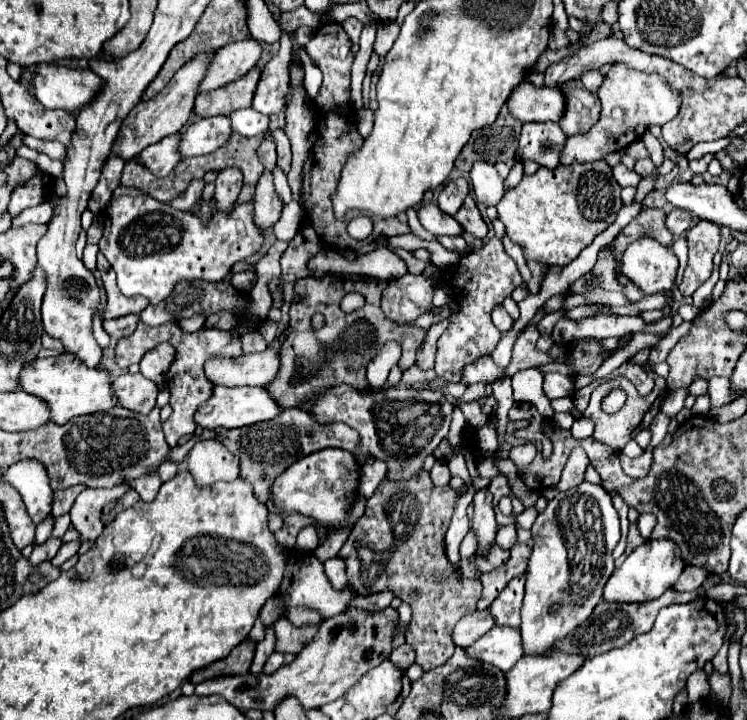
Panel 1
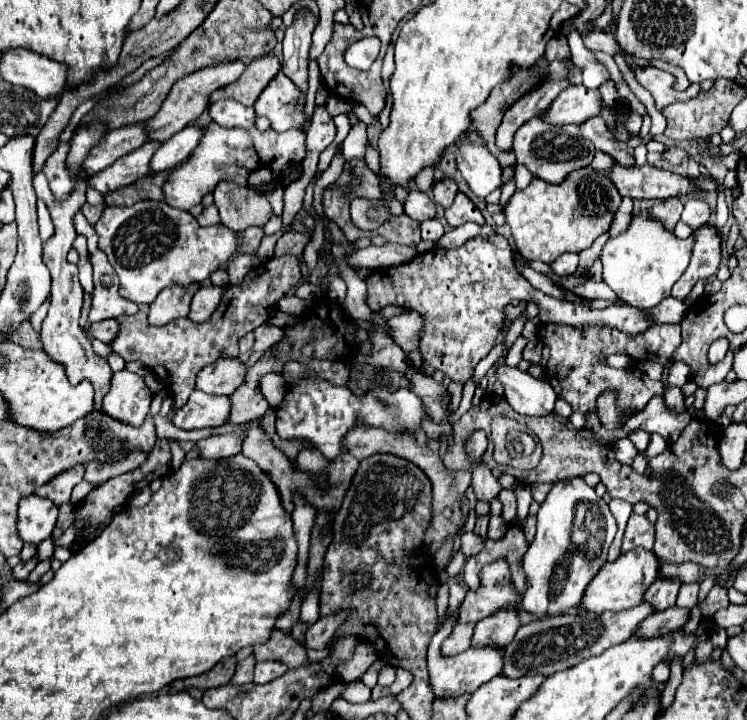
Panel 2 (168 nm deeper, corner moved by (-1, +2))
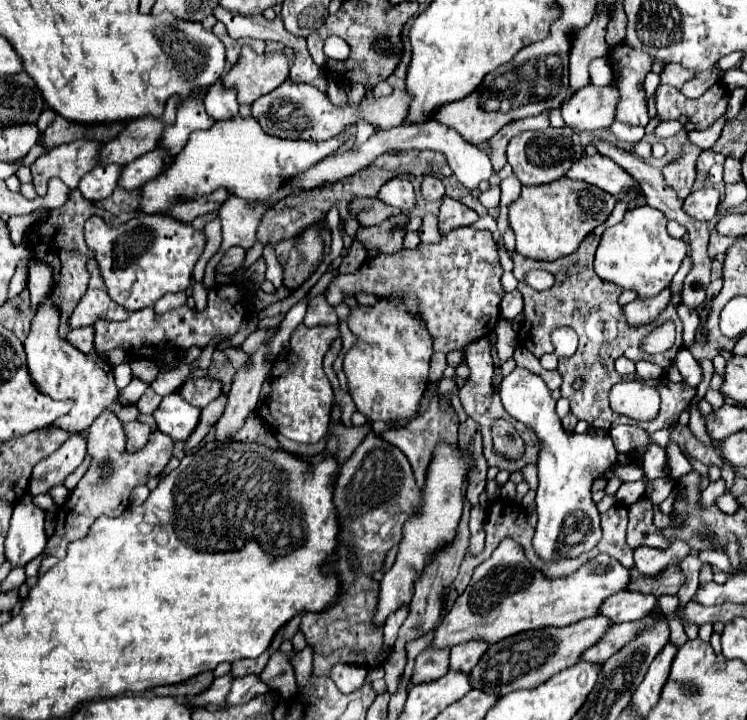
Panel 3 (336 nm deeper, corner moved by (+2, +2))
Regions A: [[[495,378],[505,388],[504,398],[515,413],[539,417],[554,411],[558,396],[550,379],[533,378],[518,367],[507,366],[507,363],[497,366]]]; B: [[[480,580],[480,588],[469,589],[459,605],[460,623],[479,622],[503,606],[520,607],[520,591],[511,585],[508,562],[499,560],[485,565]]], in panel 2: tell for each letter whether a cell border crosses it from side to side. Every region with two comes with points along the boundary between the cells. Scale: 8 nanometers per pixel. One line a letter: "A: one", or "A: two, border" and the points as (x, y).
A: one
B: one

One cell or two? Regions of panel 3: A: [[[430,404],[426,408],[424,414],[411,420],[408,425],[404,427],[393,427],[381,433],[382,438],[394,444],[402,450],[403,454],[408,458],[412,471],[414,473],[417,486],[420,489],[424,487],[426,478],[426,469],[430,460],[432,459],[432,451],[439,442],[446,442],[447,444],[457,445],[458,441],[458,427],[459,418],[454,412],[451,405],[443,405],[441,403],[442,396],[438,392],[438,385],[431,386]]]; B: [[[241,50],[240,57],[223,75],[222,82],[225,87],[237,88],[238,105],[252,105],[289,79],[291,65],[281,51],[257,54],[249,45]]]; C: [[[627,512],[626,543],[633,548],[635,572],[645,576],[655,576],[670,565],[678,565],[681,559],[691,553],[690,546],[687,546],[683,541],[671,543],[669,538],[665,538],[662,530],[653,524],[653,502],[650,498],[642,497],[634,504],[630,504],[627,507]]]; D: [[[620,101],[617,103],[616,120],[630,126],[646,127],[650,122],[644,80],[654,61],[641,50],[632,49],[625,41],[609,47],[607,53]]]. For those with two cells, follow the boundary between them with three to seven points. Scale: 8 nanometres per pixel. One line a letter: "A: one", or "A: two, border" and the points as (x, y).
A: one
B: one
C: two, border (671, 543), (666, 548), (638, 545), (633, 549)
D: one

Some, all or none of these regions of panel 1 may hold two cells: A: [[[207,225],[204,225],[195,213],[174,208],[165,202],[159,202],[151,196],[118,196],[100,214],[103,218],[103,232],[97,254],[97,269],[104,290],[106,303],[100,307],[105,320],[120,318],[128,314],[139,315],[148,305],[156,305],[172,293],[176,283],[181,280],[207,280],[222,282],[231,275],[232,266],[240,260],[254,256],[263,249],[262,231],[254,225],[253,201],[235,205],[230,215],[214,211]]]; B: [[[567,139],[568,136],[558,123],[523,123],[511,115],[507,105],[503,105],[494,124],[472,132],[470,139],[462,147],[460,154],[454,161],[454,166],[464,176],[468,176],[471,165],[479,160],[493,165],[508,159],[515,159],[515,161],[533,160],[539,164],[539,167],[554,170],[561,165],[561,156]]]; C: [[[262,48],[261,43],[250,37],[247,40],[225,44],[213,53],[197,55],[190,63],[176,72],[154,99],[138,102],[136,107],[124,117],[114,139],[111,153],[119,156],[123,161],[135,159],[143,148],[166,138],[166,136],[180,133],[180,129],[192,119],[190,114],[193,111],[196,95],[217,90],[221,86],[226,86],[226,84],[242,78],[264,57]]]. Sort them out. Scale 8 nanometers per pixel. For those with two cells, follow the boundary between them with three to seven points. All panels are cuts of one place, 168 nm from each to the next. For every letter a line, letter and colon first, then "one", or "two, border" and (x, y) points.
A: two, border (99, 253), (103, 255), (113, 269), (118, 290), (125, 296), (141, 295), (150, 304)
B: two, border (523, 123), (518, 133), (515, 158)
C: two, border (213, 53), (206, 65), (205, 72), (198, 81), (197, 93)

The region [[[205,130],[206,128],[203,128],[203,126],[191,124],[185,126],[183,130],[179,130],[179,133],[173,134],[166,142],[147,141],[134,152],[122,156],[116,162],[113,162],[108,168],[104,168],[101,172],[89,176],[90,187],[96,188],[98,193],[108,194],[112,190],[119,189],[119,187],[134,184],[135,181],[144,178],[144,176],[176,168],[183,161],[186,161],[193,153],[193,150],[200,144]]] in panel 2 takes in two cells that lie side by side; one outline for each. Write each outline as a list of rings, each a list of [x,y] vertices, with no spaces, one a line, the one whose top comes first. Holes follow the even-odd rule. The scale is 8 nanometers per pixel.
[[[191,124],[179,130],[179,133],[173,134],[166,142],[162,142],[151,158],[151,173],[167,171],[181,165],[200,144],[205,130],[203,126]]]
[[[147,141],[143,146],[137,148],[101,172],[90,177],[90,187],[96,188],[98,193],[108,194],[119,187],[134,184],[135,181],[148,176],[151,173],[150,162],[153,153],[161,146],[162,142]]]

